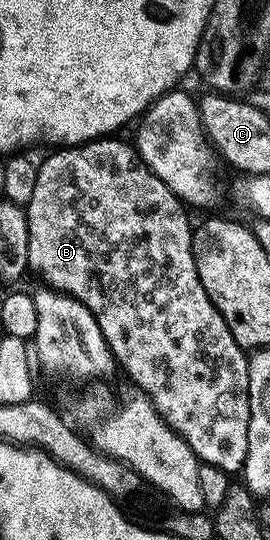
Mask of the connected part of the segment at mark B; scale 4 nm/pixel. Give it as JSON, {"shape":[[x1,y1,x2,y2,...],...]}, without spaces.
{"shape":[[99,136,94,140,96,142,87,142,84,146,71,146,68,150,59,150,56,154,51,154,42,163,38,163,38,170,36,172,36,183,34,185,32,198,26,204,25,209,27,212,27,223,29,224,29,256,27,257,28,267,32,271,36,270,37,273,43,276,42,281,46,285,50,286,52,290,58,290,60,294,68,294,70,298,75,298,81,304,85,304,85,308,89,308,89,312,95,314,95,318,104,328,109,328,109,345,114,351,116,359,121,360,121,370,128,374,137,385,140,386,142,393,146,397,150,398,151,405,154,406,155,410,158,411,159,415,162,416,163,421,175,431,176,434,180,434,185,440,185,444,189,444,189,448,192,452,197,455,200,463,216,466,221,468,229,476,235,476,242,471,243,465,246,460,246,452,249,449,249,420,250,420,250,408,249,408,249,368,247,367,248,355,245,353,242,346,237,344,237,340,233,336,233,332,229,332,229,324,225,324,225,320,221,316,221,312,217,309,215,305,209,300,209,296,205,292,205,288,201,284,199,279,199,273,195,267,195,253,191,247,191,239,193,237,193,222,187,219,187,214,183,209,185,209,184,203,180,201,177,195,174,194,170,188,167,187,165,183,162,182,155,175,149,167,143,163,142,159,139,158,139,153,135,149,134,145,130,141,122,142,121,139,115,138,119,136]]}

